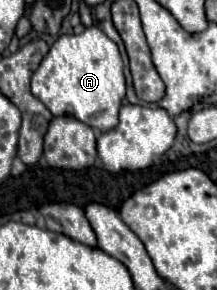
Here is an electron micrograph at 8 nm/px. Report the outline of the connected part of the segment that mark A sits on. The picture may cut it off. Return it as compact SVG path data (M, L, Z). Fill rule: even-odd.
M87 27L79 35L61 35L51 47L49 53L39 63L37 71L31 77L31 93L55 115L71 115L79 119L81 123L93 127L95 131L109 131L119 121L119 107L125 97L125 75L123 75L123 61L119 55L117 45L99 29L99 27Z

